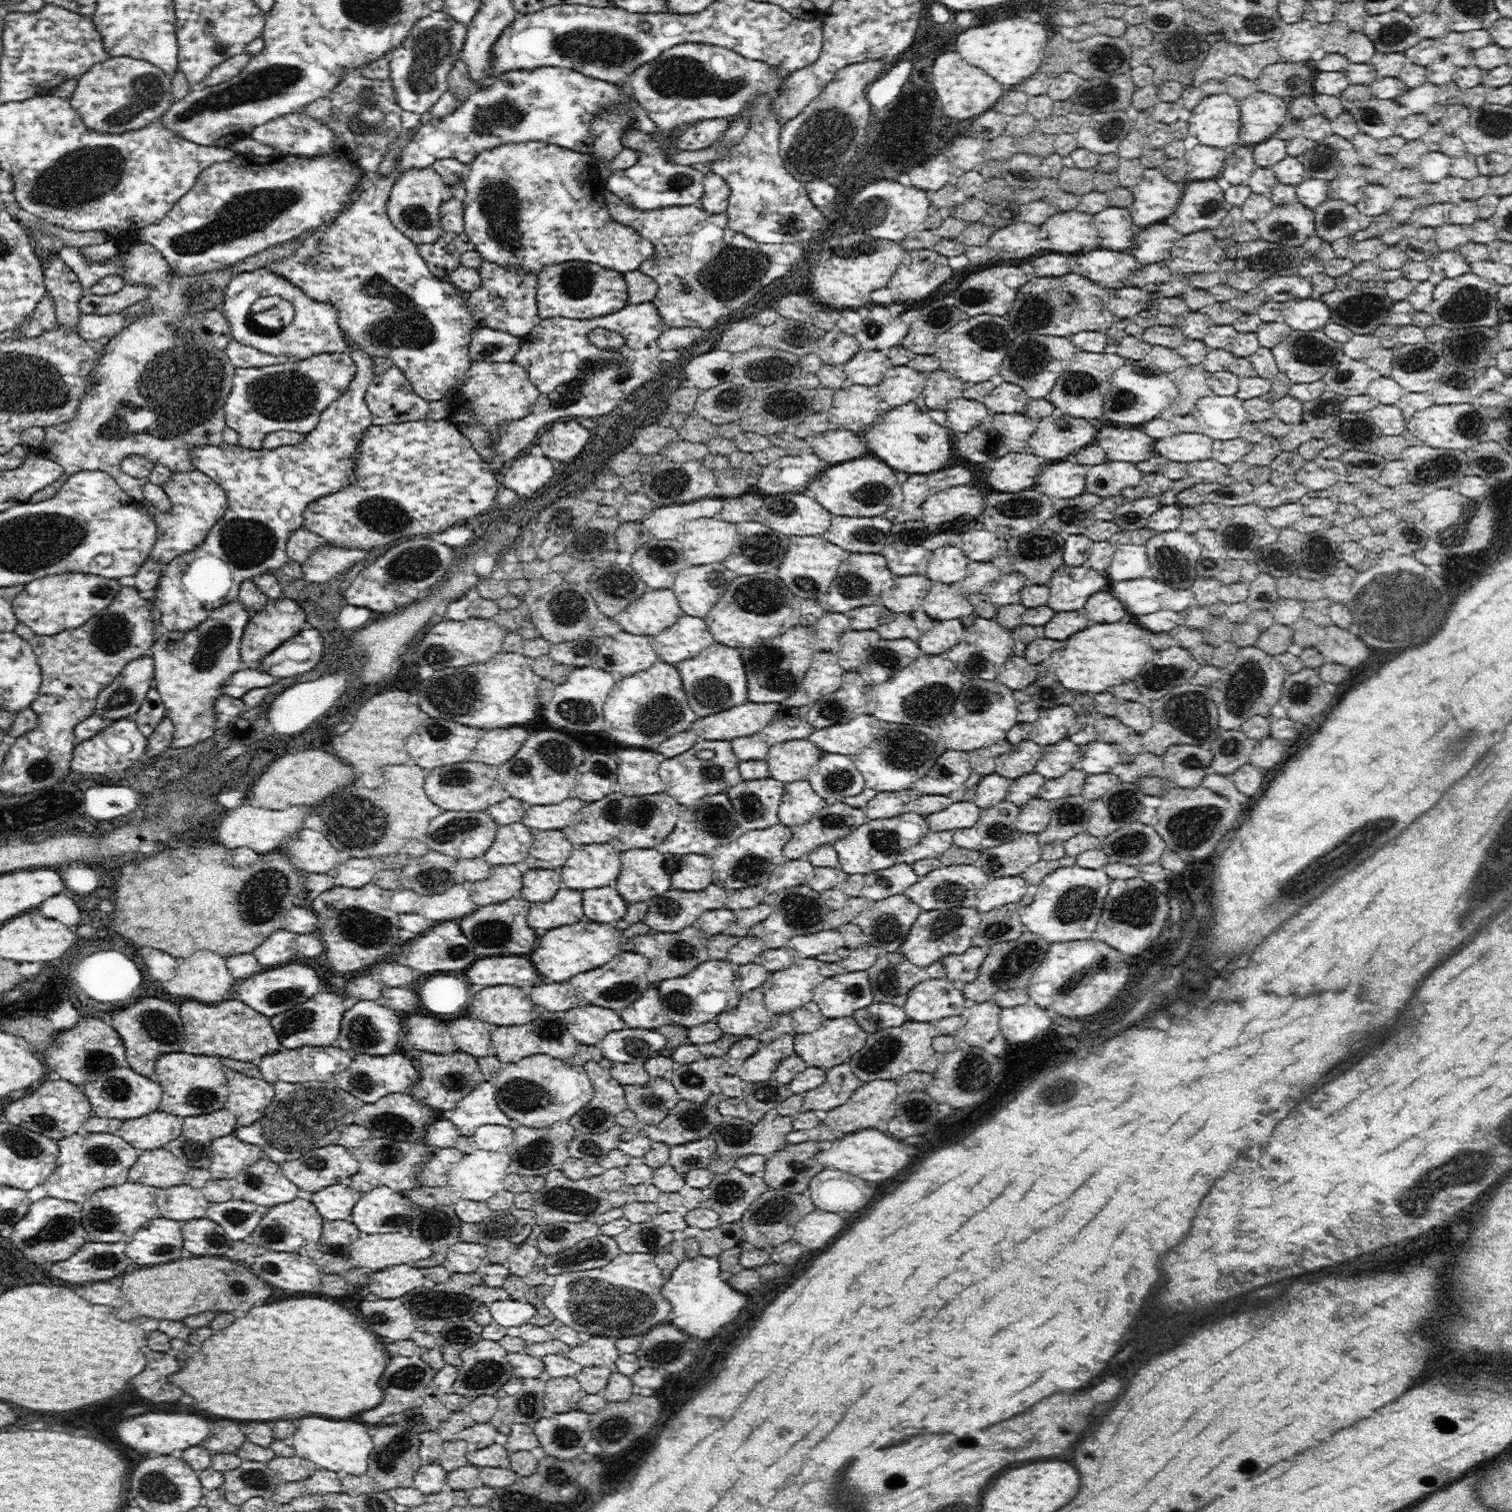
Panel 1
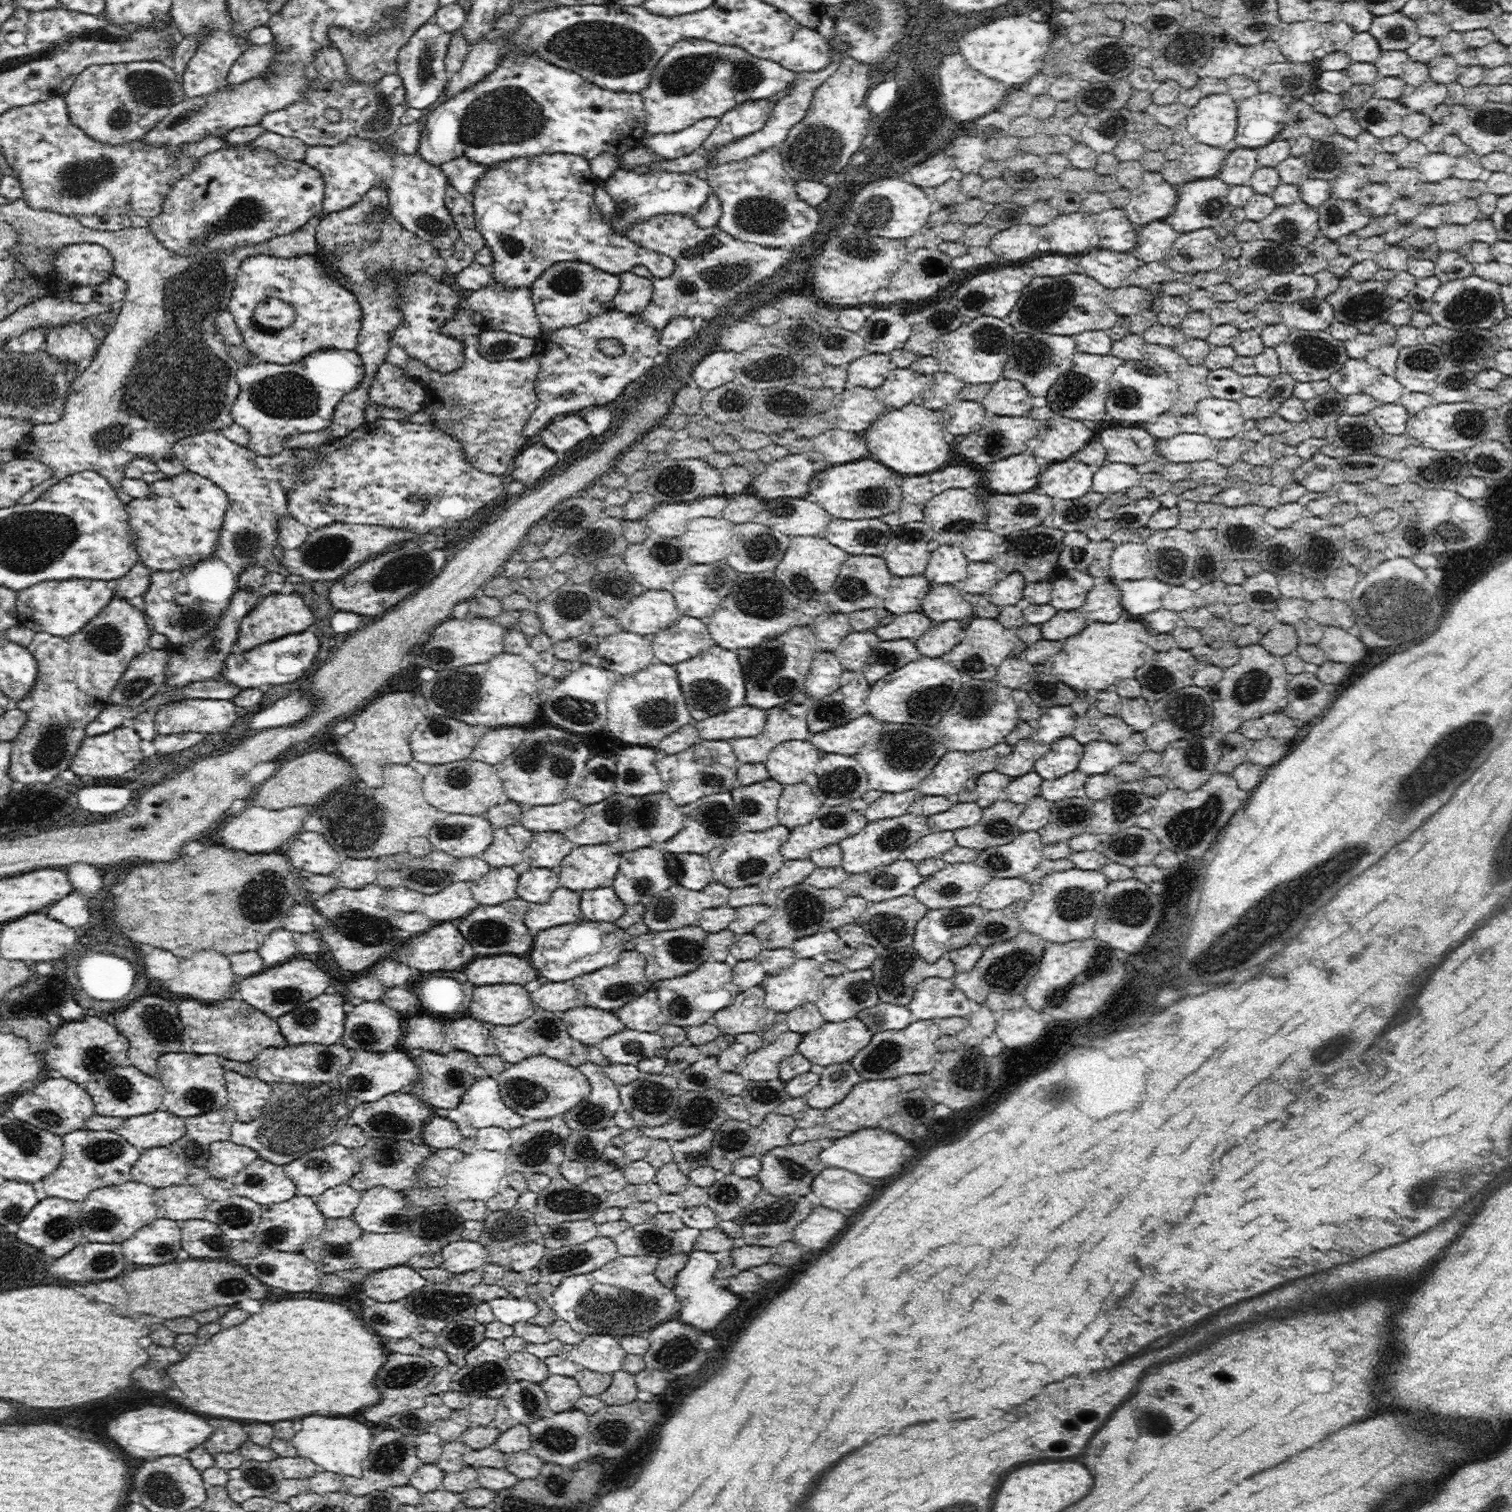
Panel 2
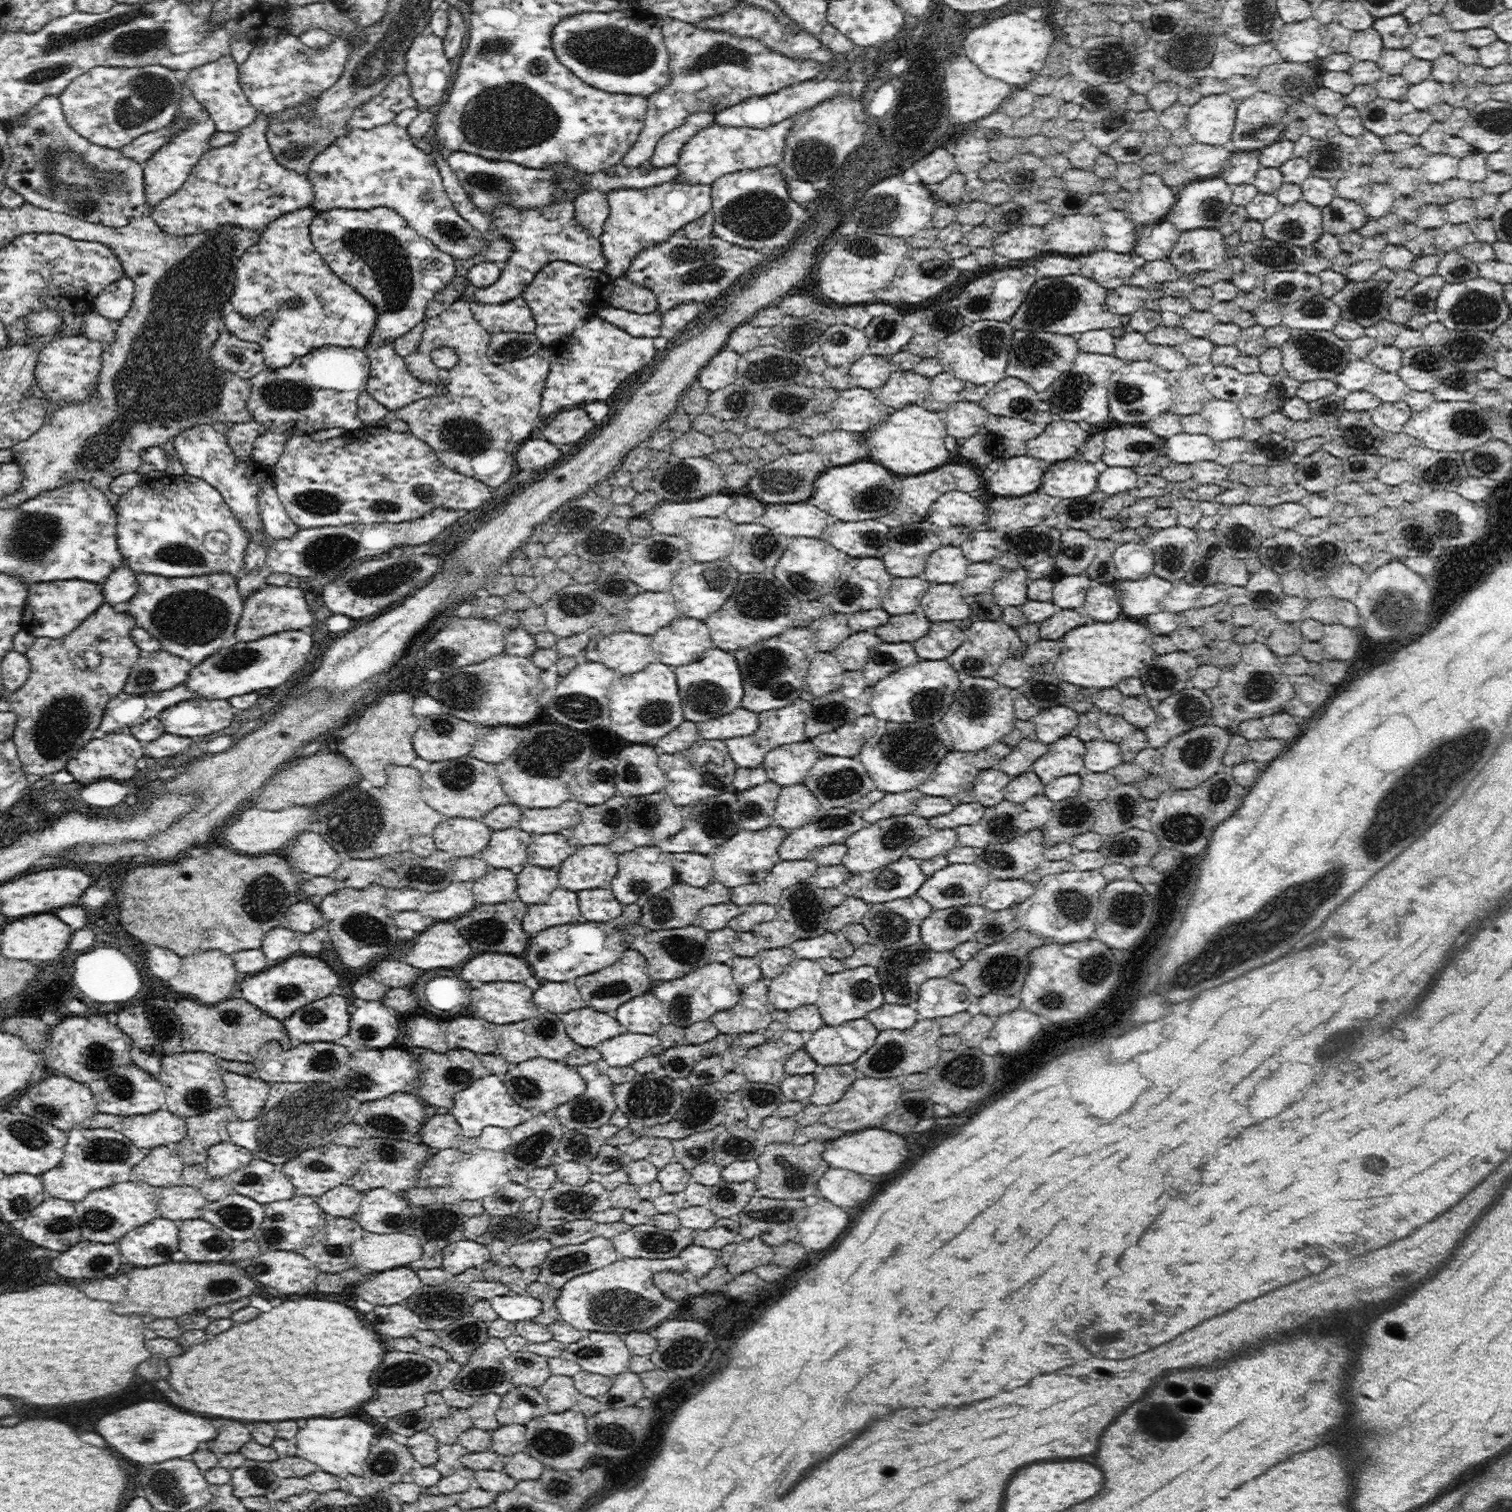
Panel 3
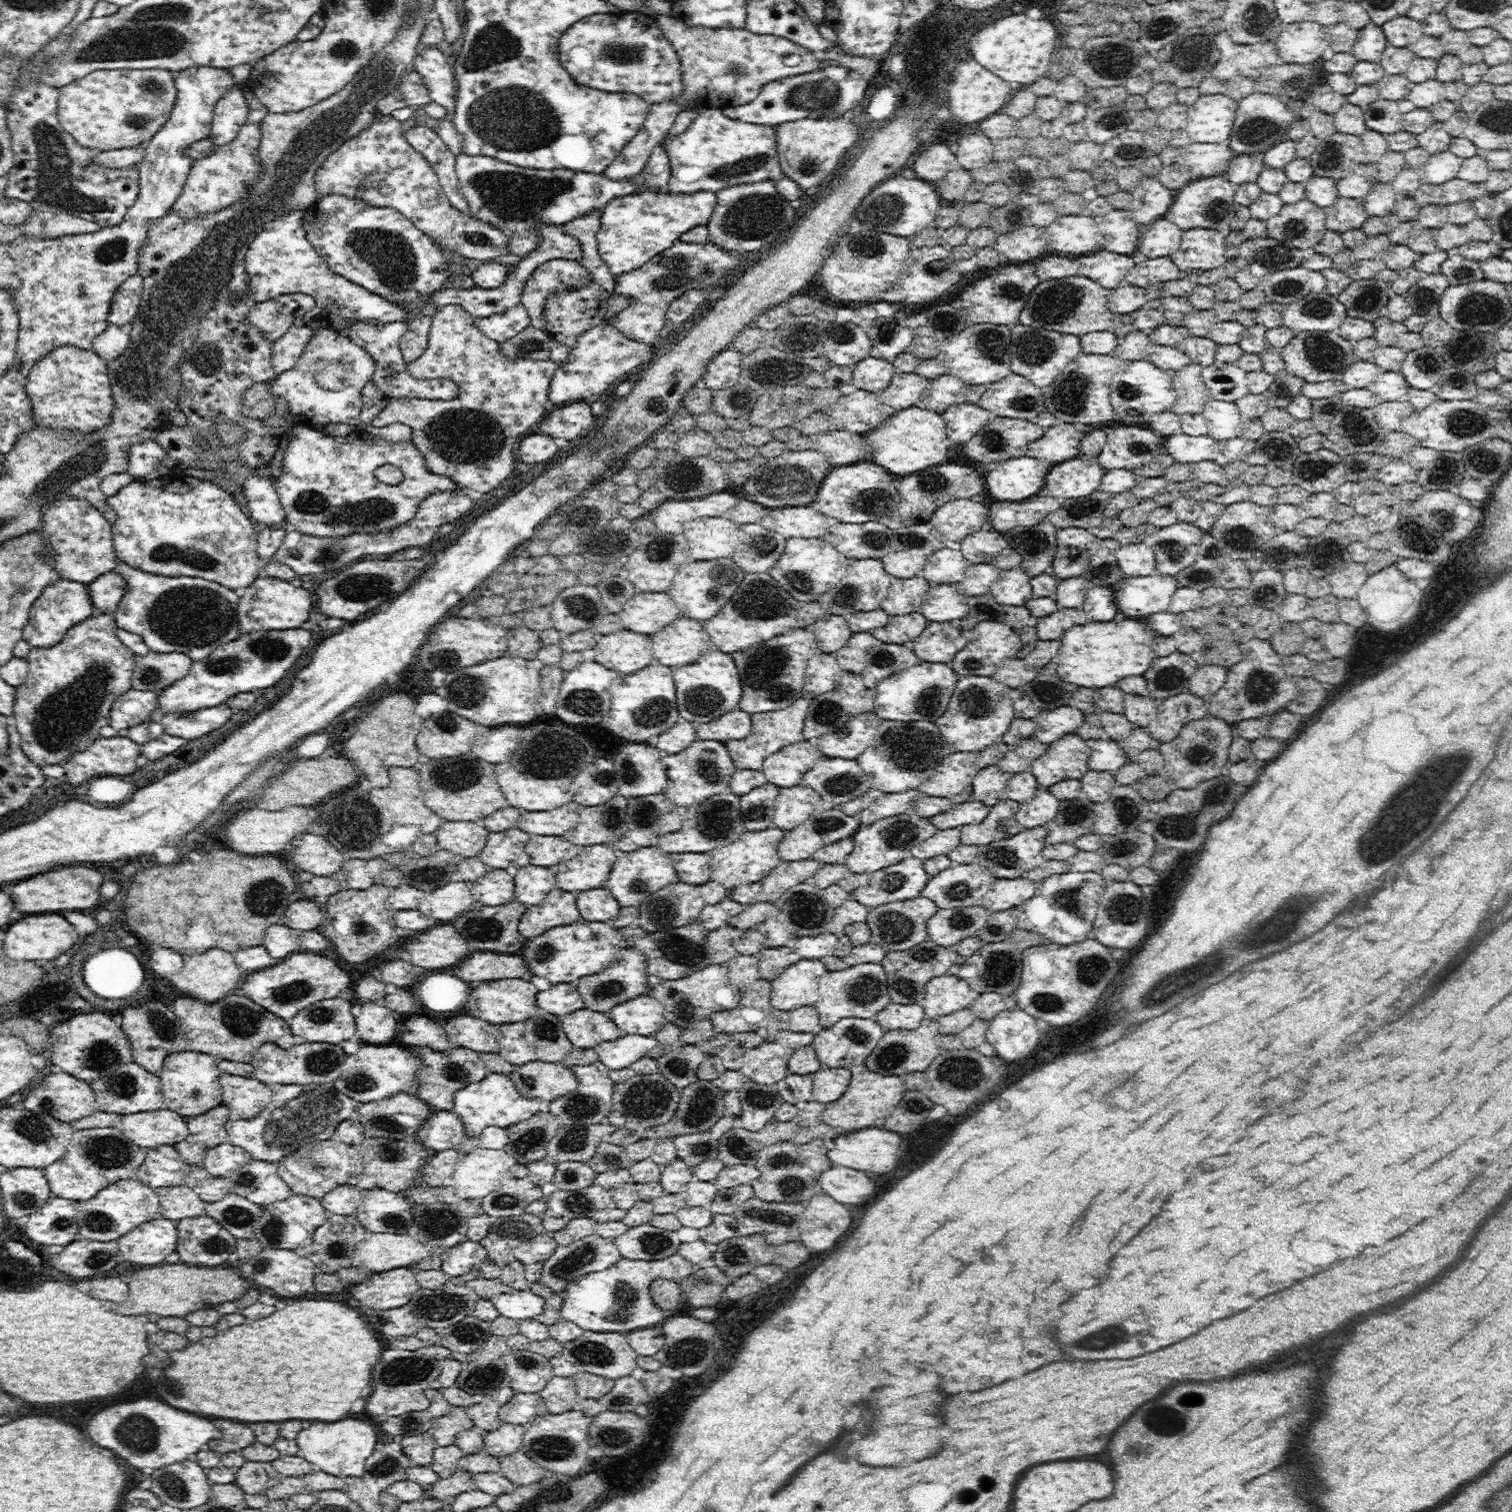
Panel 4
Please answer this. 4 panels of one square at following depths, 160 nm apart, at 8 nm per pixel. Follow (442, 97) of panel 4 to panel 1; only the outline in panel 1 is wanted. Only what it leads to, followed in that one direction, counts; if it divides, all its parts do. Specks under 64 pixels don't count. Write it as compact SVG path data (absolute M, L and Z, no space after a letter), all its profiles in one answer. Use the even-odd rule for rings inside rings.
M442 9L427 10L427 15L414 25L410 36L402 46L389 54L389 79L392 81L395 99L404 111L421 115L431 110L438 100L449 91L448 75L454 68L454 62L460 60L468 26L452 20Z

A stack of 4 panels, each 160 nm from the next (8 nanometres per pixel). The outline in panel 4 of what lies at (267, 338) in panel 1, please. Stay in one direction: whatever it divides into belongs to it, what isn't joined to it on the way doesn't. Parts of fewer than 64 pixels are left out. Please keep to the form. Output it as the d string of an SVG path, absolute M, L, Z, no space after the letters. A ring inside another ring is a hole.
M292 210L274 220L262 224L262 230L257 233L244 251L244 269L250 277L250 291L254 294L256 303L266 302L281 294L302 292L315 298L315 308L302 318L296 318L292 326L286 330L282 338L272 342L272 360L277 374L294 368L312 335L320 327L334 329L343 334L341 328L346 323L386 324L406 320L409 312L400 305L384 299L384 297L367 291L359 284L350 282L344 276L330 270L326 261L316 252L312 243L307 239L302 226L304 210Z

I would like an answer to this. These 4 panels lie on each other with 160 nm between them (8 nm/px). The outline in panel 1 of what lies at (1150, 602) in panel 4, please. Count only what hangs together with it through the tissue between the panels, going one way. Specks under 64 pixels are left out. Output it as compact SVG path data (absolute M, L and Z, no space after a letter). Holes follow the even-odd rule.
M1141 577L1111 584L1109 590L1126 606L1126 610L1140 616L1160 610L1166 585L1149 577Z

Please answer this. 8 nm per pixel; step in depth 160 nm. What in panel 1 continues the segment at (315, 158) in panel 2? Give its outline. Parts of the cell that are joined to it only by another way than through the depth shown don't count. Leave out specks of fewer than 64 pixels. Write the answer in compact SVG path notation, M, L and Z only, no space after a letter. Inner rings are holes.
M432 167L404 170L402 176L395 180L386 202L386 212L392 225L416 244L428 244L438 240L442 236L439 208L443 203L444 188L446 184Z

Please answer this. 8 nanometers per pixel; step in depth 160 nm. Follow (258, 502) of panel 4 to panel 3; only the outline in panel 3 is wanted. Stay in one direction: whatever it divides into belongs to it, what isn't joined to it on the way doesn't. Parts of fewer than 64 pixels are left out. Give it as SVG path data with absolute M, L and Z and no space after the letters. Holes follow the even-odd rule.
M272 482L261 484L259 506L264 533L276 540L288 540L298 534L300 528L288 517Z

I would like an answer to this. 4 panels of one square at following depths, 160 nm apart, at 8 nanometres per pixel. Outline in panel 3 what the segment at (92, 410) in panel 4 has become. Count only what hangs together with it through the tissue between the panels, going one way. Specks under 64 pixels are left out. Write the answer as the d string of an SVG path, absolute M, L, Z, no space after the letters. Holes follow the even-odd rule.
M60 335L51 336L40 342L35 379L39 392L50 402L78 402L88 400L96 388L98 374L102 368L101 342L90 340L86 336Z

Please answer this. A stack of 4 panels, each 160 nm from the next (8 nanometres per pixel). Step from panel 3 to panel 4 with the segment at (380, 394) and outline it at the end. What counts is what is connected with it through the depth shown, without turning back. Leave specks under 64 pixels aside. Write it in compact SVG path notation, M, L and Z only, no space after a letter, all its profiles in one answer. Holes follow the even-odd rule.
M404 320L375 325L354 321L353 323L346 323L341 330L352 342L355 342L363 349L367 349L368 354L376 361L376 373L372 377L372 383L382 393L390 398L452 400L457 395L458 390L453 380L448 378L418 380L407 373L408 362L404 360L399 342L402 334L408 330L408 326L409 323Z

